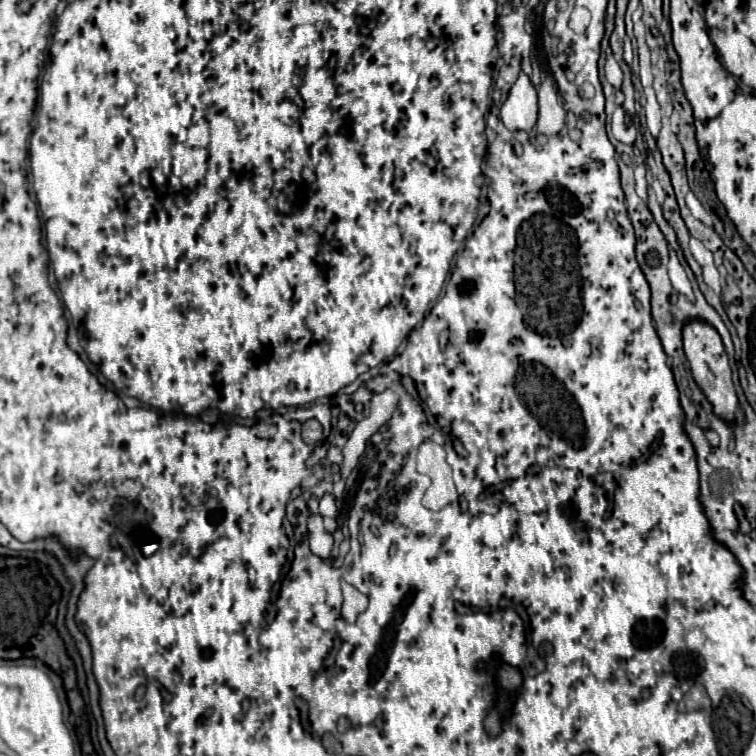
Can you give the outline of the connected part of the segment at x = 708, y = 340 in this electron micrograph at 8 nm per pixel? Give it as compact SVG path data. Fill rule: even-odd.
M694 320L694 322L686 324L686 328L684 328L684 352L686 352L686 358L690 362L690 370L692 370L694 380L698 384L698 388L704 392L704 396L708 398L708 402L712 404L714 412L722 420L734 422L740 404L738 404L738 398L736 398L736 392L732 386L730 364L728 364L724 344L722 344L718 332L714 332L714 328L710 328L708 324L702 324L702 320Z

